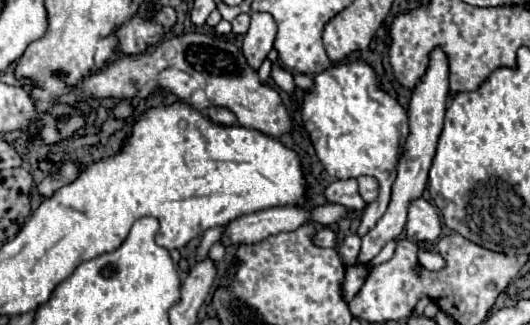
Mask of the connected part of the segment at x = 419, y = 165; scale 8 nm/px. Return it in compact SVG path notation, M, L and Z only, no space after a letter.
M436 48L430 54L430 68L426 72L426 76L422 78L422 82L418 84L418 88L412 92L410 98L410 136L406 140L400 164L398 164L398 178L392 186L392 200L388 204L386 214L378 220L378 224L364 236L362 242L362 250L358 254L358 264L368 264L388 240L396 240L400 236L400 232L404 230L406 218L408 218L408 208L410 204L422 196L426 182L428 182L428 170L432 166L434 160L434 152L436 152L436 144L442 132L442 124L444 124L444 112L446 112L446 104L448 104L448 66L446 66L446 54Z

